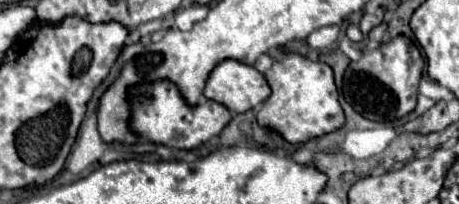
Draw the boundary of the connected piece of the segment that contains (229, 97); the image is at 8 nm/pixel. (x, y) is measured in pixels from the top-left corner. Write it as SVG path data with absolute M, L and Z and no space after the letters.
M223 60L209 74L203 94L209 100L227 106L231 112L247 112L265 102L271 88L265 76L253 66L237 60Z

